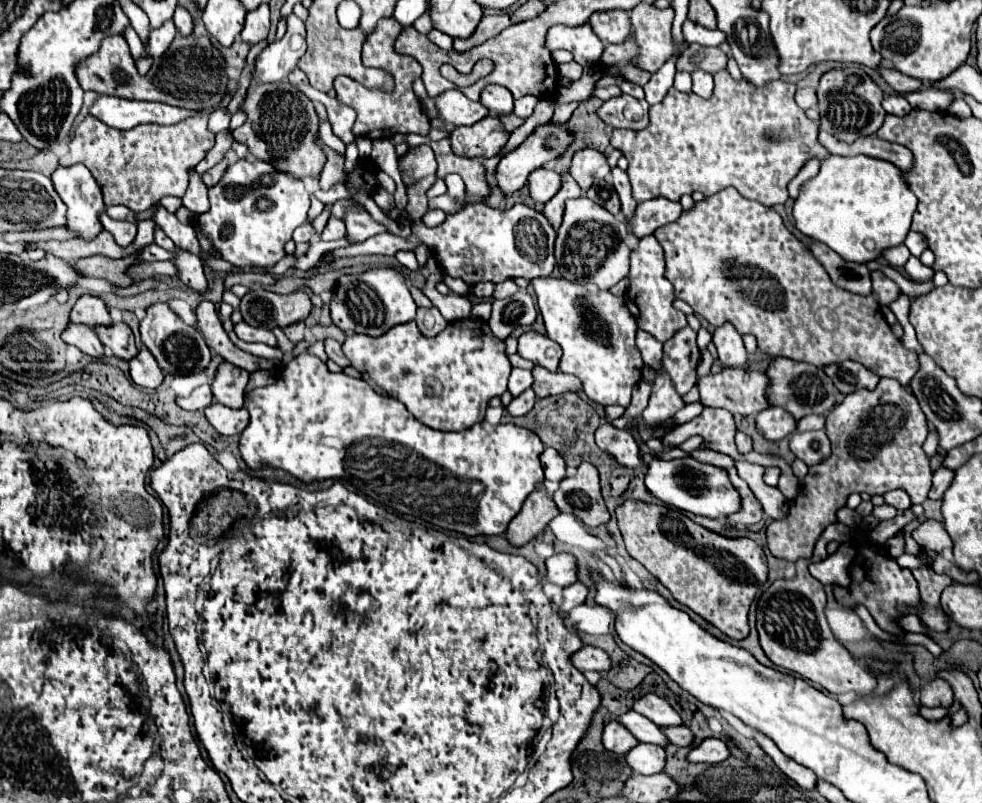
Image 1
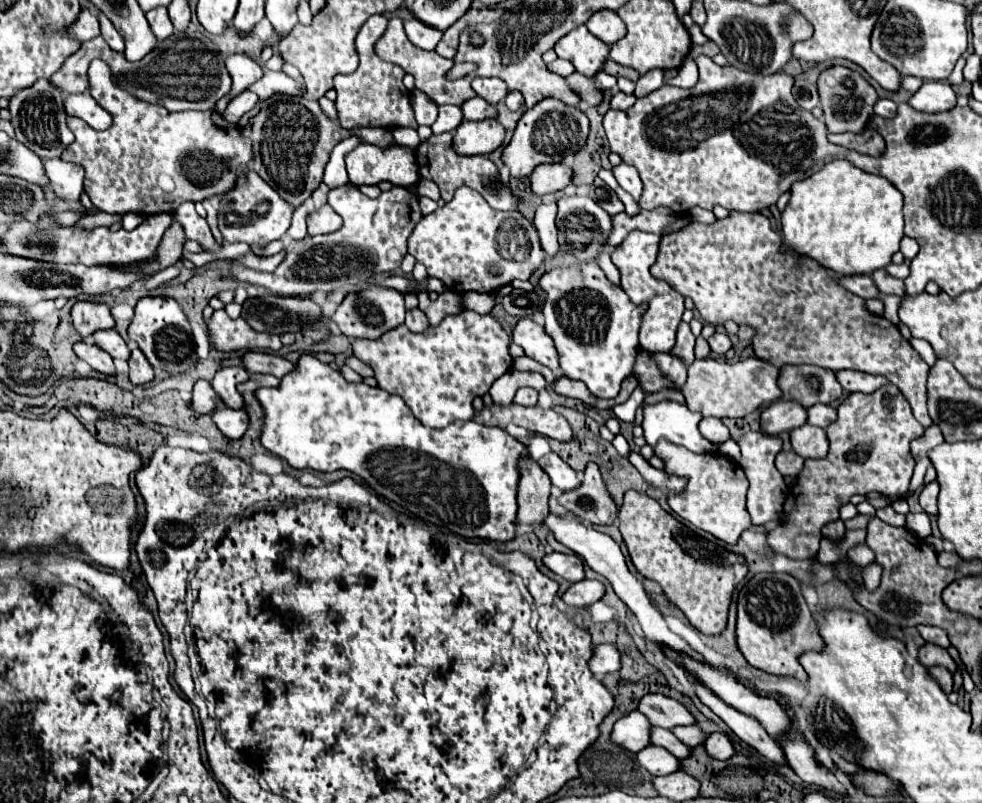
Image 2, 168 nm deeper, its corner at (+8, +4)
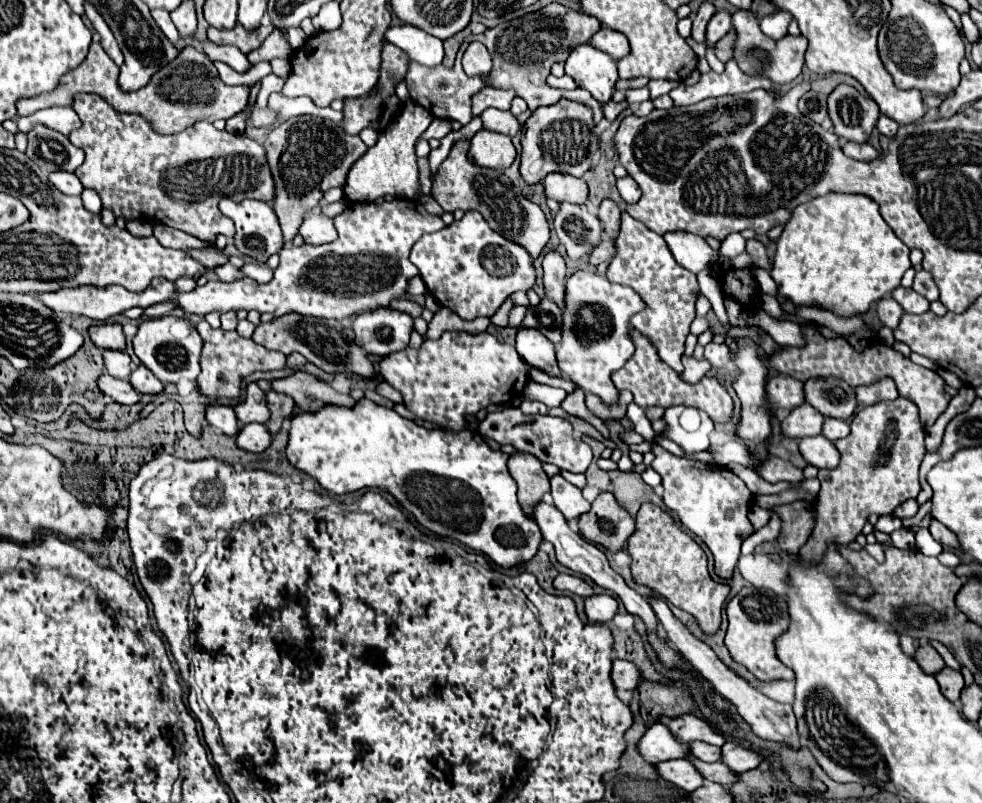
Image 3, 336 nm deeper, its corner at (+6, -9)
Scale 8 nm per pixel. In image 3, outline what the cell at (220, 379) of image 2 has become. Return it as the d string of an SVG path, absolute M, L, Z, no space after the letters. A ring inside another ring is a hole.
M247 384L245 398L239 404L235 404L233 410L241 424L269 420L269 410L265 408L265 396L257 384Z

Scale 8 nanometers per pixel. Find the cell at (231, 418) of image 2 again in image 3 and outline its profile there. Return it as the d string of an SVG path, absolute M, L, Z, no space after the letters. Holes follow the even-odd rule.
M245 424L241 426L241 430L237 432L235 436L235 442L241 450L247 450L247 452L263 452L269 442L271 442L271 436L265 428L265 424Z

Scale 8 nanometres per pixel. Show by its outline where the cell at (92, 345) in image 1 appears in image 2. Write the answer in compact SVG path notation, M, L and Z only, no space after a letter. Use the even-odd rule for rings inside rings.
M85 341L77 343L73 349L75 349L77 357L83 359L83 361L87 361L95 371L99 371L99 373L103 373L103 375L117 375L111 355L107 355L103 349L99 349L99 347L95 347L95 345L89 345L89 343L85 343Z

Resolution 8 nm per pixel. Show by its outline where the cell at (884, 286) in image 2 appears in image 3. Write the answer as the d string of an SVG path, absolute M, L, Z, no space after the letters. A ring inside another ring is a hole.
M897 286L897 288L891 292L891 296L893 296L893 298L899 302L899 306L901 306L905 312L909 312L909 314L923 314L923 312L929 310L929 302L927 302L921 294L913 292L911 288Z

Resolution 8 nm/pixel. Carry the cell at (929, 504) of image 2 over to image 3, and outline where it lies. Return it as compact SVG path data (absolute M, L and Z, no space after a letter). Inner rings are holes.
M931 520L931 524L929 524L929 532L931 532L931 536L937 540L937 542L941 542L943 546L951 546L951 548L959 548L959 544L957 544L957 538L953 536L953 532L947 528L947 526L943 526L939 520Z

